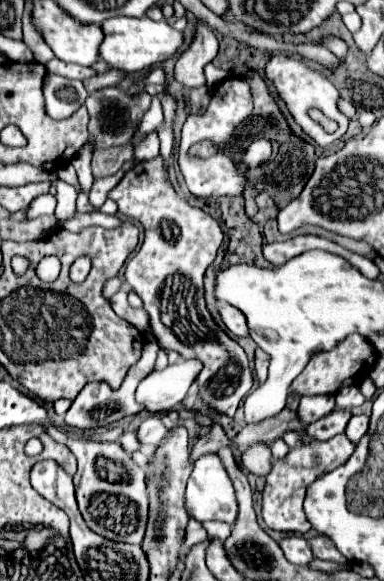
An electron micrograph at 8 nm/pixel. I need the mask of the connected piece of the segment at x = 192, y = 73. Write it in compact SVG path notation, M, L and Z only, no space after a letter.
M205 24L197 26L197 34L193 44L179 56L175 64L175 80L187 88L206 85L203 68L217 56L219 44L213 30Z

